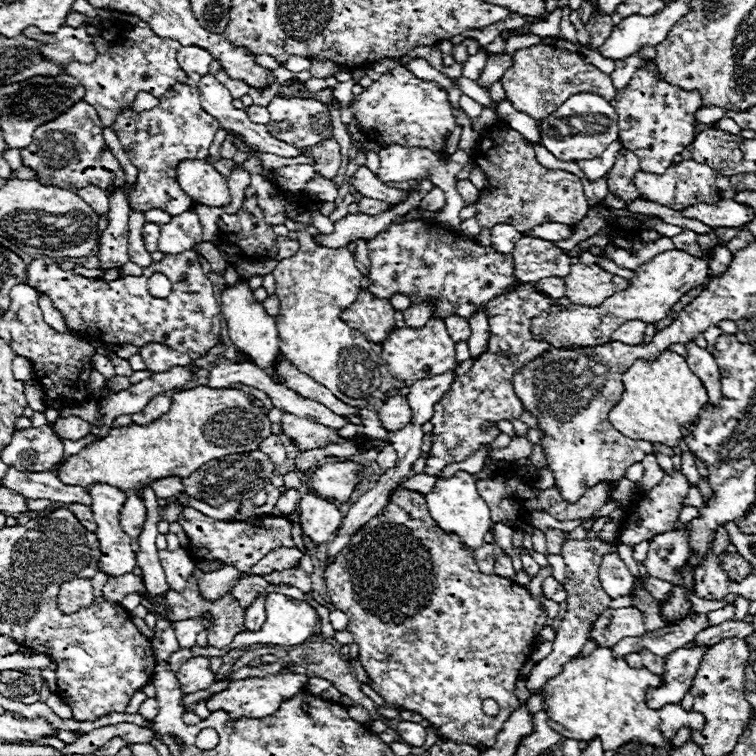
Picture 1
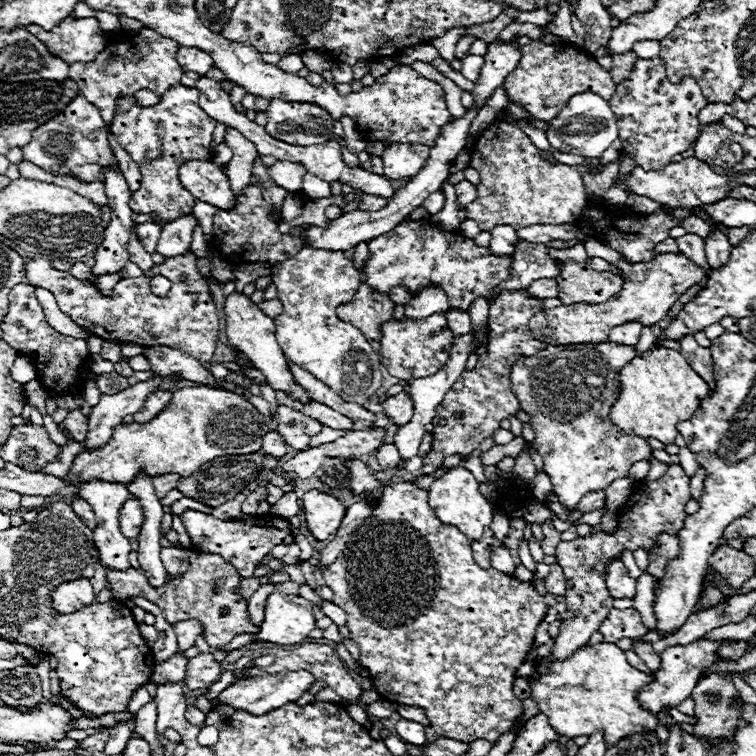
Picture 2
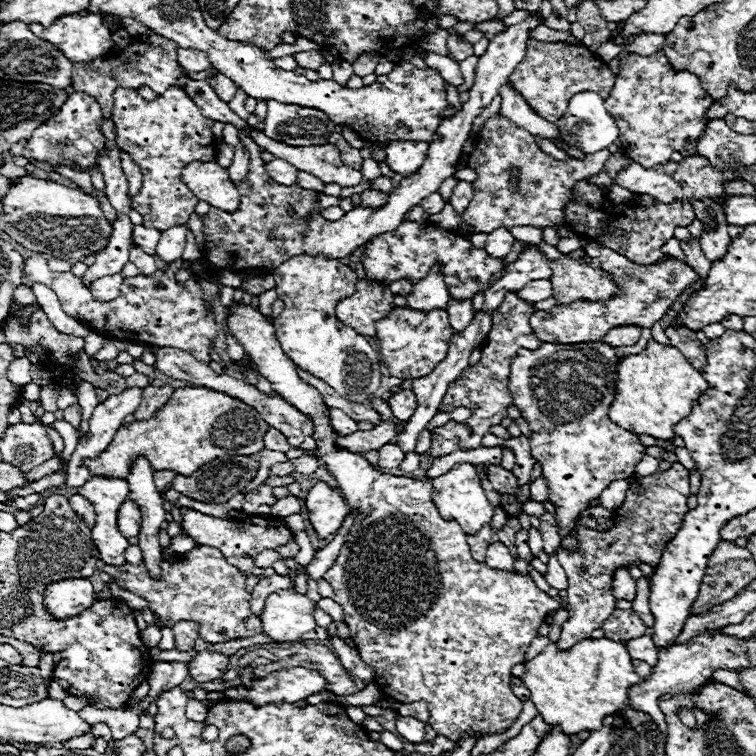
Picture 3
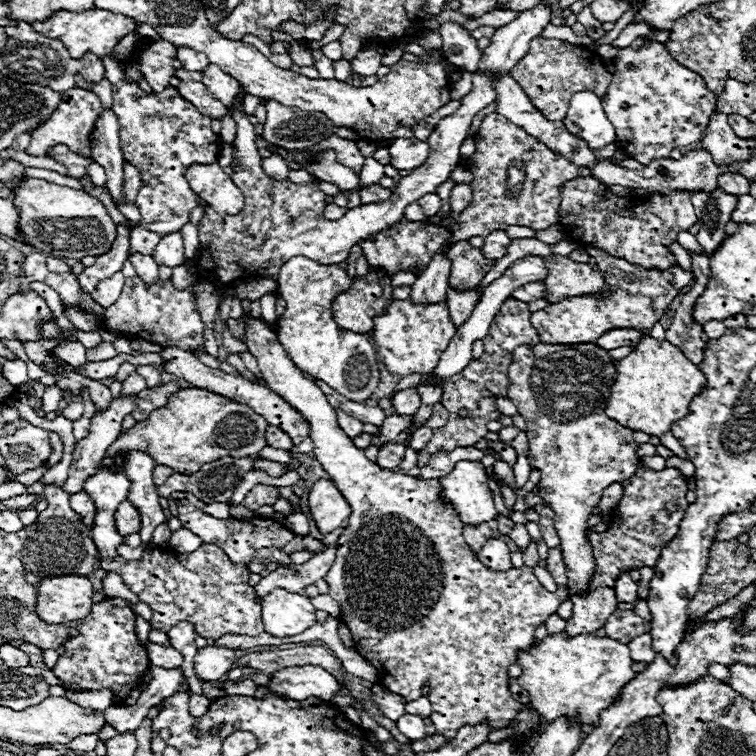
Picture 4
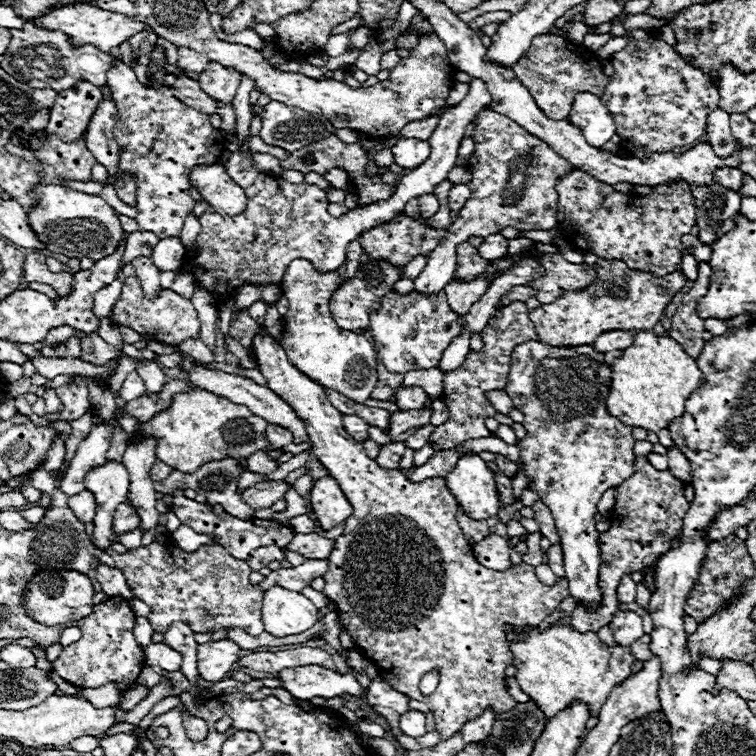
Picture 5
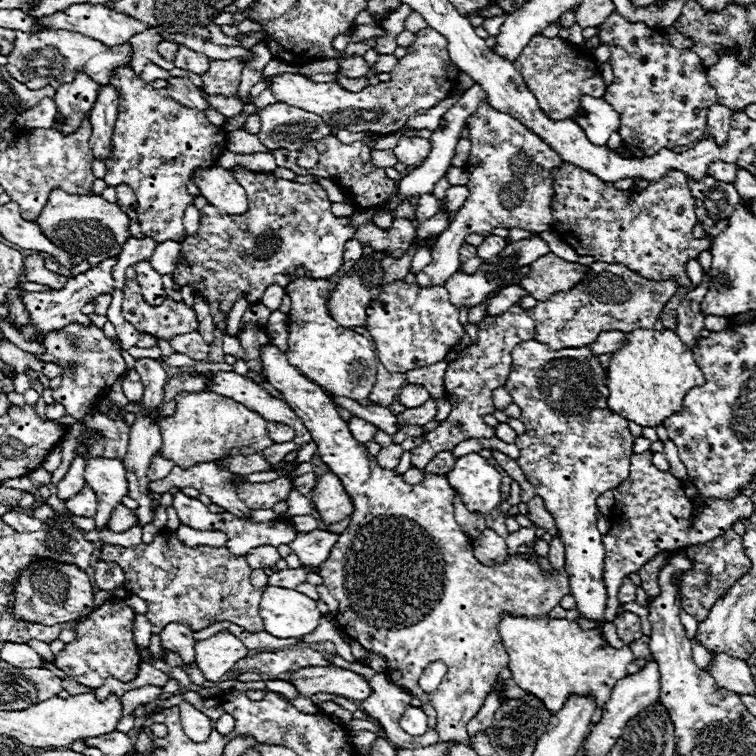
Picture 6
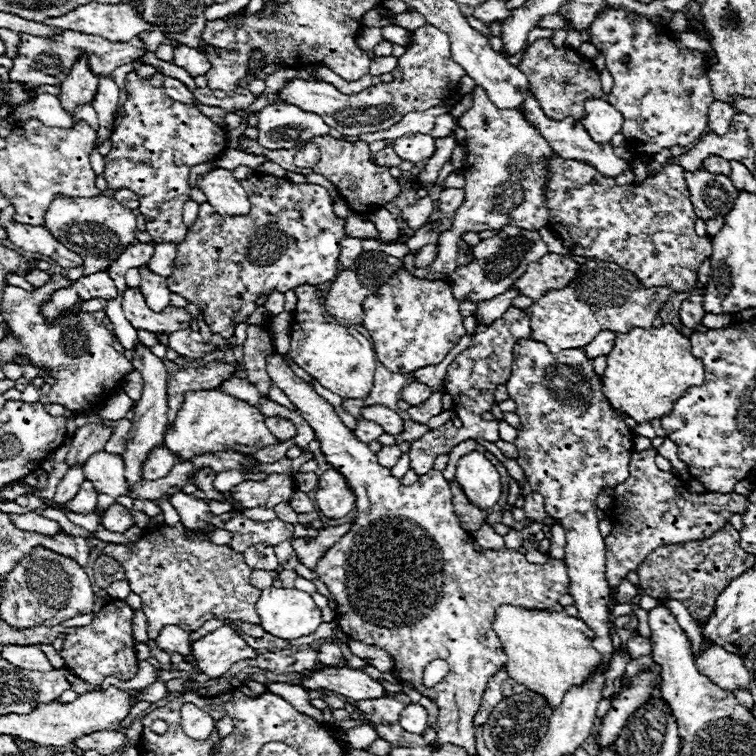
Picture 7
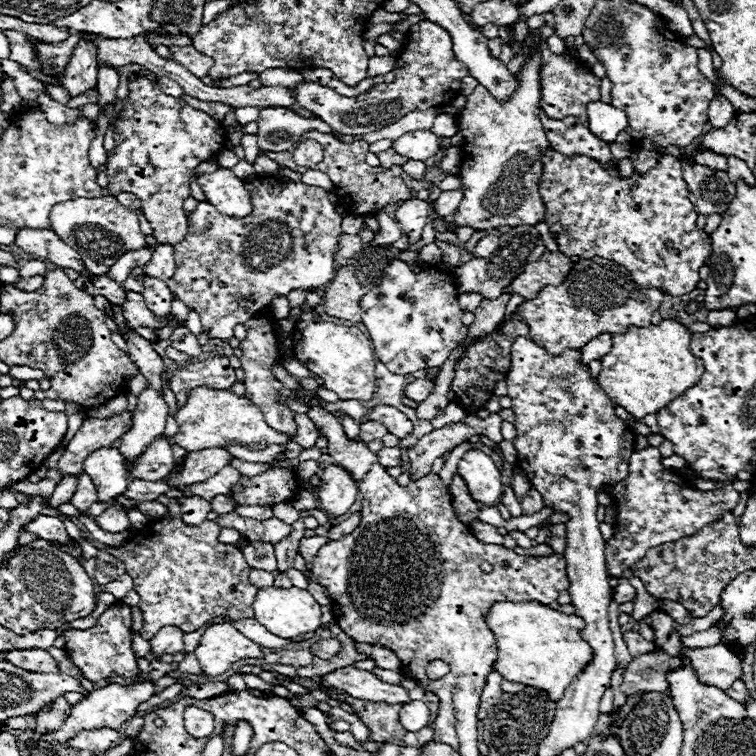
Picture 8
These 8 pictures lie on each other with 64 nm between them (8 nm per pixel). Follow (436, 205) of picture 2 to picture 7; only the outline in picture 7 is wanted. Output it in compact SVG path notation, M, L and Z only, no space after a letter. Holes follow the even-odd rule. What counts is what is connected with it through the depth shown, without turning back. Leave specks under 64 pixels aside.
M424 196L424 198L416 200L412 206L404 208L402 218L404 218L404 222L408 224L408 228L412 228L412 232L414 232L414 230L418 230L422 224L428 222L428 218L432 216L434 210L436 210L436 202L432 202L430 196Z

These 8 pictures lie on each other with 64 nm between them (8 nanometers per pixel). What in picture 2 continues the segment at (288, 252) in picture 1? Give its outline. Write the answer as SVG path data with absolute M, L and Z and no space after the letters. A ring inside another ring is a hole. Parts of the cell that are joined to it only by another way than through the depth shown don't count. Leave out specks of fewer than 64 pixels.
M260 158L254 160L252 168L252 182L244 190L244 194L238 198L238 204L234 210L219 210L214 216L214 238L210 246L230 264L240 264L240 262L270 262L278 264L284 262L286 258L292 258L298 254L298 250L304 246L300 236L290 236L290 234L280 234L276 230L278 222L268 218L268 212L272 208L280 208L284 198L288 196L286 190L282 190L270 176L266 174L264 164Z

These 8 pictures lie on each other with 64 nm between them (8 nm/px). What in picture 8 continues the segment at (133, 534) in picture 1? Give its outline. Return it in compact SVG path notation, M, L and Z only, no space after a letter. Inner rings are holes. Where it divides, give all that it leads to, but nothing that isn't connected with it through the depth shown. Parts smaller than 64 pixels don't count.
M112 504L110 508L106 508L104 514L100 514L100 516L96 518L96 522L98 522L98 526L100 526L102 530L112 532L112 534L124 532L124 530L130 528L128 512L126 512L126 508L122 508L122 506L118 506L118 504Z

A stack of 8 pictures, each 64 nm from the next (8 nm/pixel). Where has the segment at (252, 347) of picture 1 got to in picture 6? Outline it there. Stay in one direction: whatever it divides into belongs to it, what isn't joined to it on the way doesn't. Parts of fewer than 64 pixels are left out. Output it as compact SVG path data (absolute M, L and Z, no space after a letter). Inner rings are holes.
M268 342L266 346L260 348L260 358L262 358L262 368L264 368L266 380L284 396L284 400L286 400L286 402L290 404L290 408L298 414L298 418L302 418L304 426L306 426L308 432L312 434L312 442L318 446L318 450L316 450L318 456L320 456L322 462L330 468L330 472L334 472L334 474L340 478L342 486L346 486L346 492L350 494L350 498L352 498L352 502L354 502L354 512L352 512L352 518L350 518L348 528L338 536L338 542L336 542L334 548L330 550L328 560L322 562L322 566L320 566L320 576L322 576L322 580L324 580L324 586L326 586L328 592L340 602L338 612L336 612L336 620L338 620L342 632L344 632L346 636L350 636L352 640L356 640L356 642L358 642L362 648L366 648L368 652L378 654L378 656L382 656L382 658L386 660L386 670L388 670L386 676L390 678L390 682L394 682L394 684L396 684L398 688L402 688L402 690L408 690L414 698L422 700L424 704L430 704L430 706L436 710L436 714L438 714L438 716L436 716L436 720L438 720L436 732L438 732L438 736L440 736L442 742L446 742L446 740L456 740L456 742L462 742L462 744L470 744L470 738L468 738L468 732L466 732L466 724L478 714L478 710L482 708L486 696L494 690L494 684L496 684L498 678L500 678L500 670L504 670L504 668L508 666L508 662L510 662L508 656L504 656L504 644L502 644L502 638L500 638L500 632L498 632L498 624L500 624L502 616L504 616L504 614L510 614L510 616L526 616L526 618L544 618L544 616L548 616L548 612L550 612L554 606L558 606L560 600L562 600L566 594L570 594L570 590L568 590L568 576L564 574L564 570L560 570L560 572L558 572L558 570L552 570L552 576L546 578L546 576L540 572L540 566L538 566L538 564L530 564L530 562L526 562L526 560L524 560L522 556L518 556L518 554L516 554L516 556L508 556L508 560L506 560L504 564L500 564L500 566L484 566L484 564L480 564L480 562L474 558L474 554L472 554L472 542L470 542L470 538L462 532L462 528L460 528L458 522L454 520L454 504L452 504L452 500L454 500L454 490L450 488L450 484L448 484L448 480L446 480L444 476L440 476L440 474L426 474L420 484L410 486L410 484L406 484L406 482L402 480L402 476L396 474L394 470L380 468L378 462L376 462L376 458L374 458L374 456L368 456L368 450L364 448L364 444L360 444L358 440L354 440L354 436L352 436L350 430L348 430L348 424L340 418L340 414L336 412L336 406L334 406L332 400L326 396L326 392L324 392L322 386L310 382L304 374L300 374L300 370L298 370L296 366L292 366L292 364L286 360L284 352L278 350L272 342ZM432 662L444 662L444 664L448 666L448 672L446 672L446 676L442 678L440 686L438 686L432 694L426 694L426 692L420 690L418 680L420 680L420 674L422 674Z

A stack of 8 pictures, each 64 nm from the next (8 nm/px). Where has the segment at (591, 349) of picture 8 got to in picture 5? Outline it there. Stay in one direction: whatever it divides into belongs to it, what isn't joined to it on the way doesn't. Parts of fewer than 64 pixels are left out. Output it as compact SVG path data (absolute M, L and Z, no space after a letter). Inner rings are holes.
M610 330L606 334L600 334L594 342L594 348L598 352L610 352L610 350L624 350L632 346L634 342L634 330Z

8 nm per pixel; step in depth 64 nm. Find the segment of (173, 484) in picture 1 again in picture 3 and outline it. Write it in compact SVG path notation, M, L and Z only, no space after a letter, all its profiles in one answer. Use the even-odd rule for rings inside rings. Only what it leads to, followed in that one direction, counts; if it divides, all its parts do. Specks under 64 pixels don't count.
M168 470L168 472L154 472L154 484L156 484L158 492L162 494L162 492L166 490L166 486L168 486L174 478L176 478L176 474L174 474L172 470Z

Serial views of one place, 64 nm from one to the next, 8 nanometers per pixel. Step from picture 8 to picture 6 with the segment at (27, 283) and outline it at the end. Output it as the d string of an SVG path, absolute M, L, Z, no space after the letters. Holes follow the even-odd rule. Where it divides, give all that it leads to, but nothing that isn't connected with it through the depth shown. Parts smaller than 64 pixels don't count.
M40 254L26 256L26 262L24 262L24 278L28 282L46 284L46 286L52 289L62 289L67 283L65 276L58 275L44 268L44 258Z

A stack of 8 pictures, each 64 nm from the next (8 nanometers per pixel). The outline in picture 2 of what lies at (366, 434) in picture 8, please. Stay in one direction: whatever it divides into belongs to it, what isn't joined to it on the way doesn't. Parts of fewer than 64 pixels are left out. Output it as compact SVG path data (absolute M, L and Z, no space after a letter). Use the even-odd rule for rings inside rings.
M274 390L274 392L276 392L276 402L278 402L278 404L290 406L292 410L302 412L302 414L306 414L306 416L310 416L310 418L322 422L322 424L328 426L328 428L334 428L334 430L350 430L350 428L354 428L354 424L352 424L350 418L346 418L344 414L338 414L338 412L330 410L330 408L324 406L324 404L318 404L318 402L302 404L300 400L294 400L294 398L286 396L286 392L282 392L282 390L280 390L280 392Z

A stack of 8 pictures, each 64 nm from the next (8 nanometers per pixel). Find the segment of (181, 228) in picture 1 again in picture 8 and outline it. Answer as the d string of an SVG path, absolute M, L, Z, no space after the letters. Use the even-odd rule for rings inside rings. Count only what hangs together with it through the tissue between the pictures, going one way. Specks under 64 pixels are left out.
M158 244L154 248L154 254L150 262L144 266L144 274L150 274L152 278L168 280L174 274L174 248L170 244Z

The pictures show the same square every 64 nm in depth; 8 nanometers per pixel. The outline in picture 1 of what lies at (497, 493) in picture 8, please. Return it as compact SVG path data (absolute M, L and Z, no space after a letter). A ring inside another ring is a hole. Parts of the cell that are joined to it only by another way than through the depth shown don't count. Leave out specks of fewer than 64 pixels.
M456 472L452 478L442 478L434 484L434 490L426 494L426 506L434 518L434 522L444 530L452 532L460 538L460 542L468 550L476 550L482 546L484 534L492 528L492 518L490 518L490 508L486 502L480 498L476 490L476 482L470 474L466 472Z

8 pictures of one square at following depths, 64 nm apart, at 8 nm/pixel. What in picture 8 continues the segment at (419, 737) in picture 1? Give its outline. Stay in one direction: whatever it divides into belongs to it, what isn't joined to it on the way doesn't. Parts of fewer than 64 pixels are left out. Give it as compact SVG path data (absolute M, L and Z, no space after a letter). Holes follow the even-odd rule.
M414 700L402 706L400 710L400 724L408 730L408 732L418 732L422 728L428 726L428 716L430 710L422 700Z

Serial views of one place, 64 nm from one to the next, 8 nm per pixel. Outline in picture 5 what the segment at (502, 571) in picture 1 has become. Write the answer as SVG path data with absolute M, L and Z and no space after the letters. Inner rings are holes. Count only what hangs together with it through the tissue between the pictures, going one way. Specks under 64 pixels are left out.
M490 534L482 542L474 546L474 556L492 570L506 570L512 566L510 562L510 546L508 540L496 534Z

